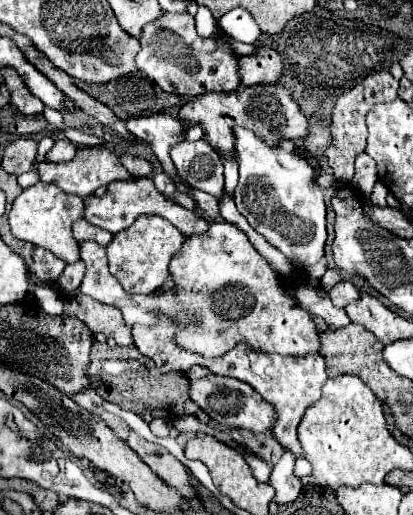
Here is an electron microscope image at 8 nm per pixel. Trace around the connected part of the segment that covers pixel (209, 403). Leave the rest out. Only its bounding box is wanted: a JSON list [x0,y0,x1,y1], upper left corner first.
[190,375,278,433]

